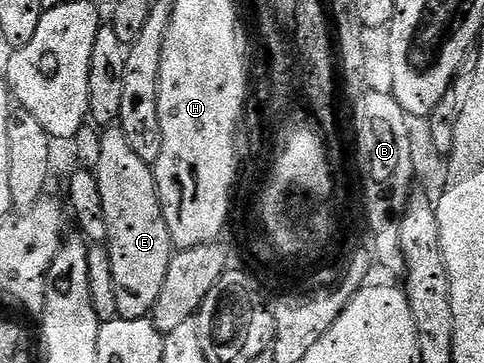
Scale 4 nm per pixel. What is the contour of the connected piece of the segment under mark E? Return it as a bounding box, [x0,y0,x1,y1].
[93,125,173,319]

